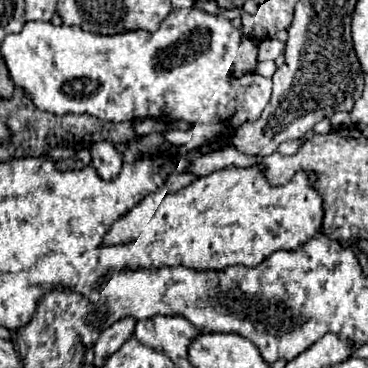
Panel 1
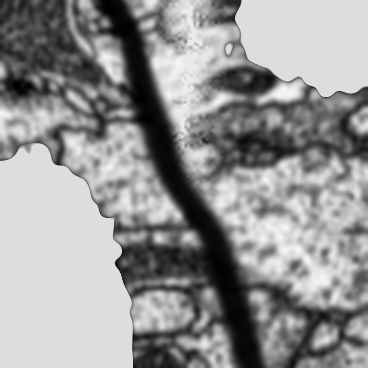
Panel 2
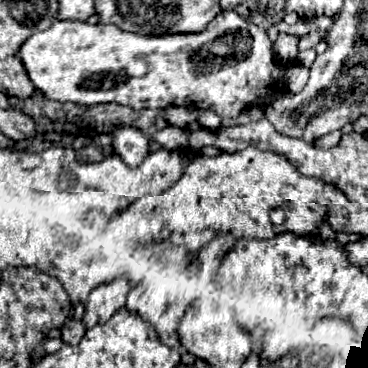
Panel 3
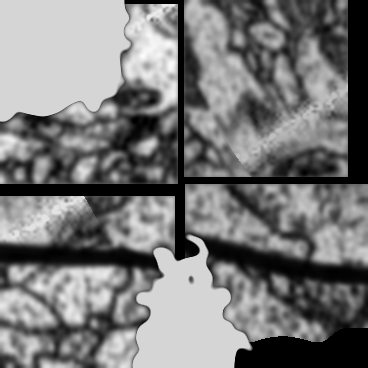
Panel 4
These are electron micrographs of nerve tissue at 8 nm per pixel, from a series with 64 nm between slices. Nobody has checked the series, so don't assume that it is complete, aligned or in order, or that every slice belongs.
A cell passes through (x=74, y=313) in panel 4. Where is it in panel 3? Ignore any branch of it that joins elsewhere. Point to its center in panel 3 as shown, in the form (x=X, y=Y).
(x=291, y=282)

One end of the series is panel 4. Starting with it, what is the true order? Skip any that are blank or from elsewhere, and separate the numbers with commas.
4, 3, 1, 2

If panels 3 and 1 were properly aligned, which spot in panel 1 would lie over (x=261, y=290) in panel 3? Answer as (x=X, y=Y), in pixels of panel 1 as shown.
(x=267, y=312)

